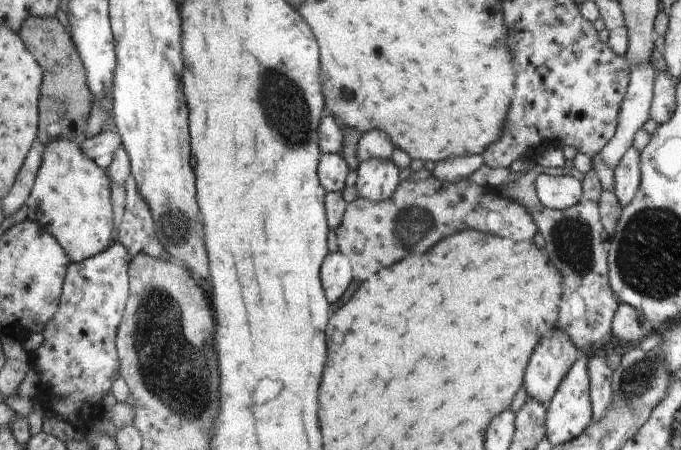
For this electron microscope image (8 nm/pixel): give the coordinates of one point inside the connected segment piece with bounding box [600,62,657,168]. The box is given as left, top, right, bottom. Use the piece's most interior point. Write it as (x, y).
(635, 109)

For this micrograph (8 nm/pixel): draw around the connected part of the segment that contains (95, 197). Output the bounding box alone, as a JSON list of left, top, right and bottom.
[16,140,113,264]

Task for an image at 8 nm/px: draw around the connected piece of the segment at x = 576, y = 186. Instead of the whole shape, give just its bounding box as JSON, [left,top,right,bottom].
[535,173,584,210]

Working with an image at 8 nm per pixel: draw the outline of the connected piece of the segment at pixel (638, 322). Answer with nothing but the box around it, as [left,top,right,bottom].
[611,303,654,342]

